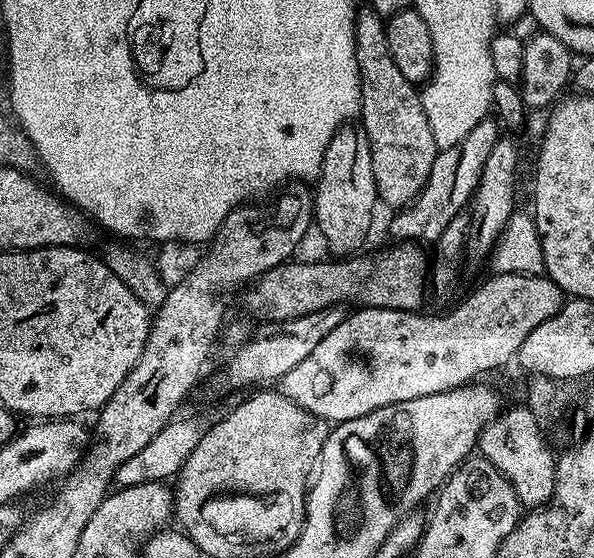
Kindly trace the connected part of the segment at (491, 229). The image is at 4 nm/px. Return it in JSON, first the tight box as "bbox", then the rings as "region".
{"bbox":[466,136,520,261],"region":[[[501,136],[498,143],[494,143],[490,156],[486,159],[486,167],[482,167],[482,175],[478,181],[476,191],[470,202],[472,215],[472,231],[468,234],[466,246],[467,260],[480,261],[489,256],[500,240],[502,231],[512,218],[516,205],[516,168],[520,165],[520,149],[511,141],[511,136]]]}

